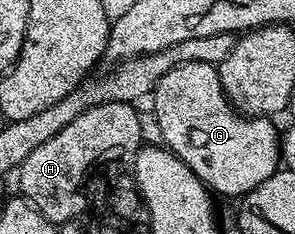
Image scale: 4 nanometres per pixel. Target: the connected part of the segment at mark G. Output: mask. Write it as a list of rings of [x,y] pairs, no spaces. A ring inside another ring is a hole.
[[[187,62],[167,70],[153,87],[152,100],[151,110],[159,122],[164,147],[175,153],[210,193],[240,198],[279,171],[279,128],[264,116],[241,115],[225,97],[214,65]]]

